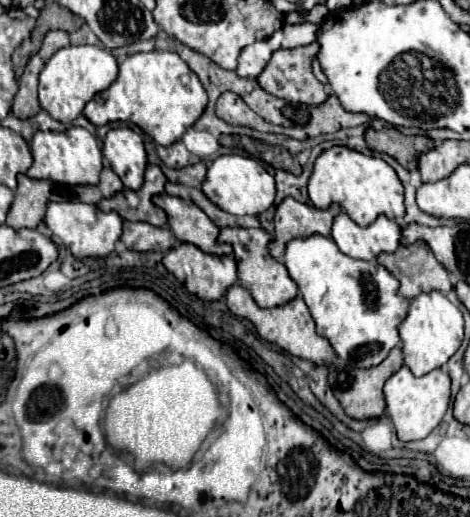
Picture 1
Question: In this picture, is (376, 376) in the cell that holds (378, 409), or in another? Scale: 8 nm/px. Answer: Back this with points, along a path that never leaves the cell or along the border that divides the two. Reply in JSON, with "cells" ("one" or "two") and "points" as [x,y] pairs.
{"cells":"one","points":[[368,392]]}

